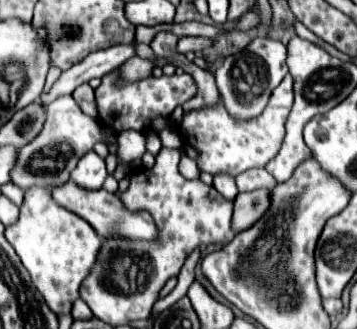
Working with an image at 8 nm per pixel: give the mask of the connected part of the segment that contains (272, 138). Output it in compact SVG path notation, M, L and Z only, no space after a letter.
M286 75L282 83L274 89L270 95L270 101L262 115L252 119L234 119L230 113L226 113L226 107L222 105L222 99L214 109L198 109L198 113L184 113L184 119L178 127L178 137L184 147L190 147L198 153L196 163L200 171L218 175L226 173L230 177L236 177L252 167L266 167L268 161L272 161L282 145L284 137L284 123L292 107L292 77Z

